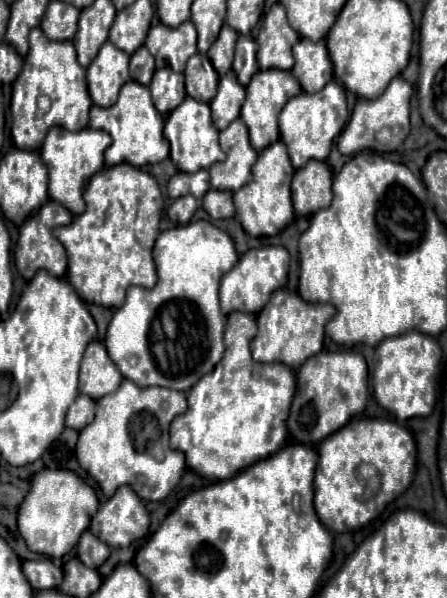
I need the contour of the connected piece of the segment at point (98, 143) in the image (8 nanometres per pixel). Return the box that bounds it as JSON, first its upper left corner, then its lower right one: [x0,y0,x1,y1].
[40,128,110,216]

